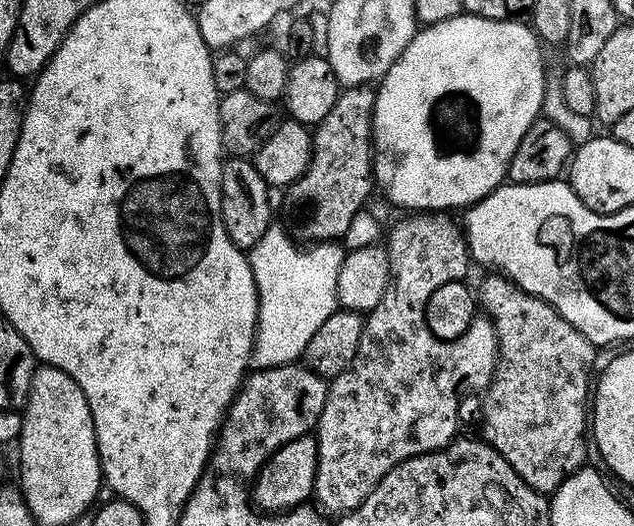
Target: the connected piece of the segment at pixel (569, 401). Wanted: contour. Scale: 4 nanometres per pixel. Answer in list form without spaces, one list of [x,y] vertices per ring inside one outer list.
[[[496,272],[490,273],[488,277],[489,279],[481,286],[481,294],[479,290],[479,306],[492,322],[497,333],[497,371],[493,373],[493,380],[483,394],[485,397],[485,434],[483,433],[483,438],[489,445],[497,449],[499,456],[503,456],[503,460],[507,460],[507,464],[511,464],[511,468],[515,468],[515,472],[519,472],[519,476],[527,485],[538,490],[540,494],[549,496],[559,484],[563,484],[563,480],[567,476],[574,474],[587,462],[587,458],[585,458],[587,403],[591,398],[591,378],[589,382],[589,376],[591,377],[594,373],[593,354],[595,347],[587,340],[587,336],[583,336],[583,332],[579,332],[570,322],[563,320],[563,316],[559,316],[559,312],[551,304],[547,304],[534,294],[523,292],[515,283]]]

